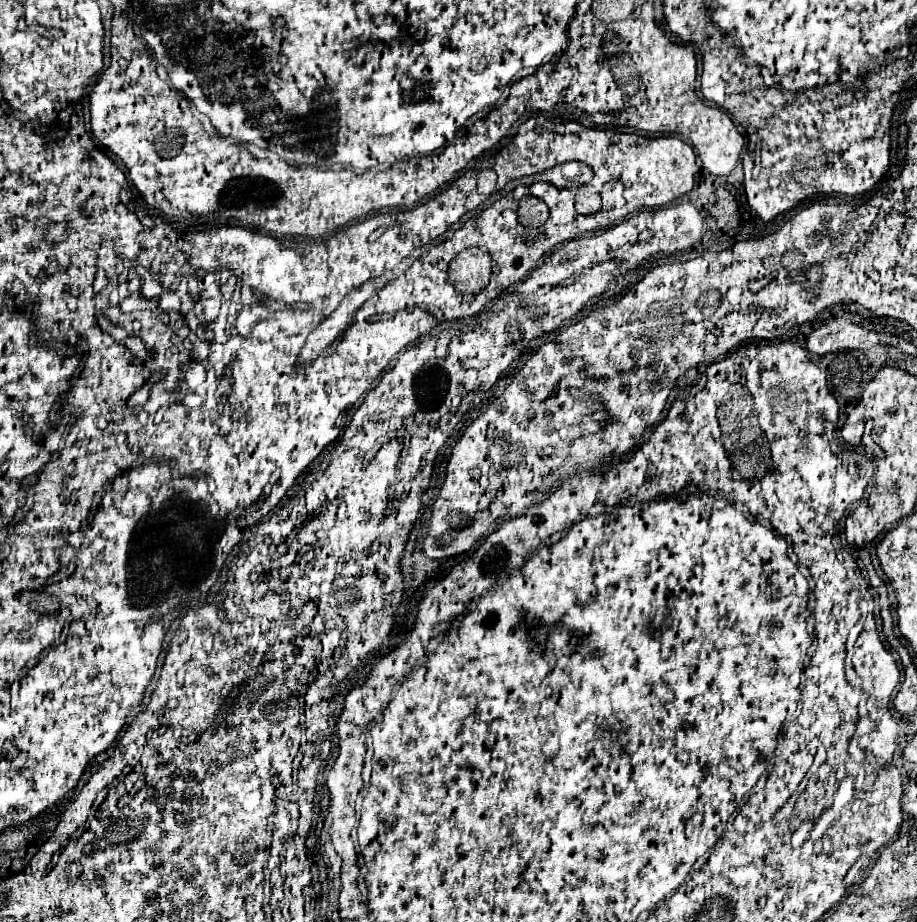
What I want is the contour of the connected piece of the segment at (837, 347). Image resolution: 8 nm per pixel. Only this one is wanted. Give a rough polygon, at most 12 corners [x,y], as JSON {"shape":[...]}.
{"shape":[[849,318],[825,322],[807,338],[820,356],[871,350],[875,338]]}

